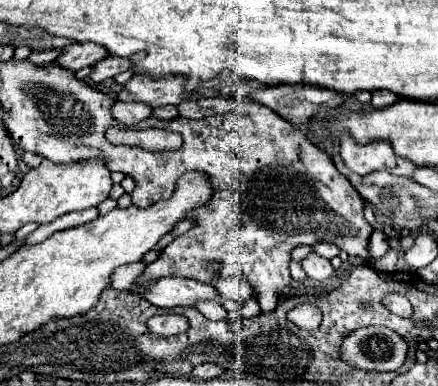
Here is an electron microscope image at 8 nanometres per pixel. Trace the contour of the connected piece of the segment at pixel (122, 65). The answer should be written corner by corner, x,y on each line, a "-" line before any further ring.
108,56
104,62
98,62
94,66
94,72
90,74
90,80
94,82
102,82
106,78
112,78
120,72
126,72
132,68
132,62
128,58
116,58
116,56

